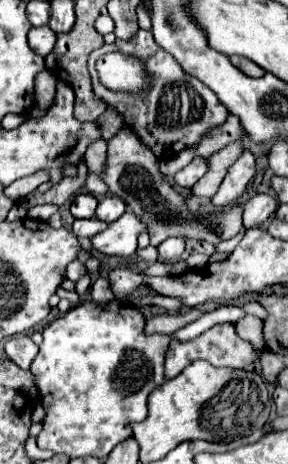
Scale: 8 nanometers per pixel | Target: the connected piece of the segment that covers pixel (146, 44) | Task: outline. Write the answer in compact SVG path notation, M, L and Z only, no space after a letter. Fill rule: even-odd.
M140 29L138 35L132 41L116 39L112 45L102 45L100 49L96 49L90 55L88 69L90 69L94 93L98 97L102 97L110 107L118 109L126 117L126 125L130 125L138 133L138 137L150 149L154 149L158 159L166 159L166 157L190 147L206 131L210 131L216 125L222 125L226 121L226 117L228 117L228 111L224 107L218 107L218 105L190 105L190 75L184 73L184 69L180 69L180 65L176 65L172 55L166 55L160 49L160 45L156 45L156 41L154 41L150 31ZM110 51L118 51L118 53L140 57L140 61L144 61L148 73L150 71L154 73L152 85L148 85L148 89L142 89L140 93L116 93L116 91L110 91L108 87L100 85L100 79L96 77L94 65L96 65L100 55L110 53Z

